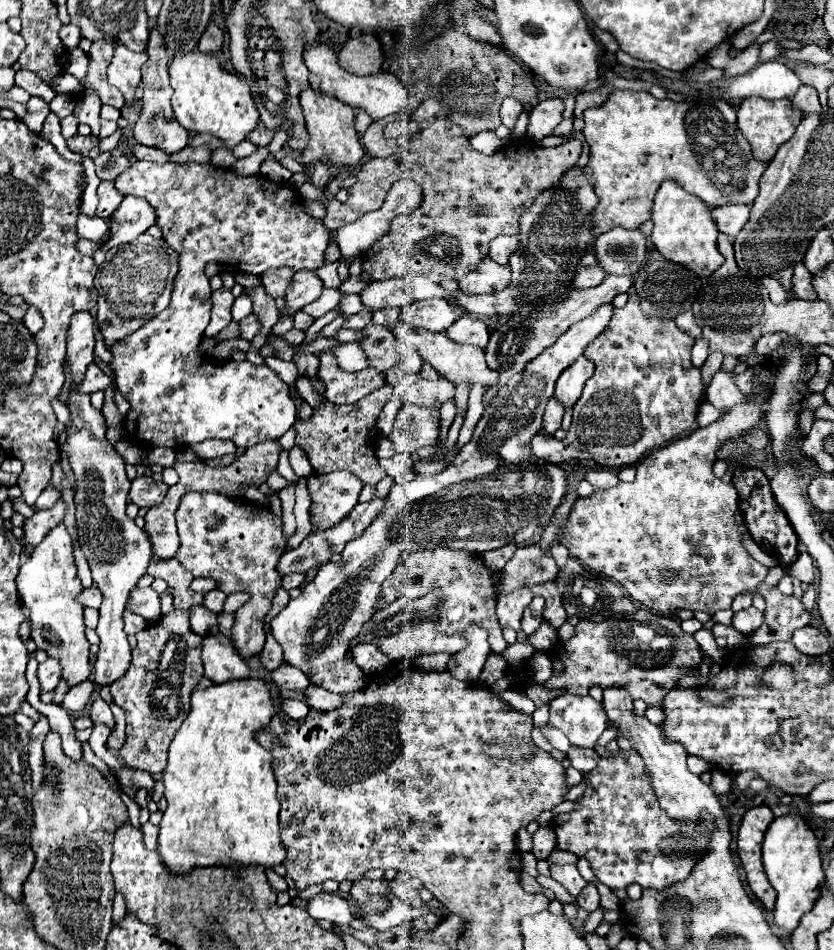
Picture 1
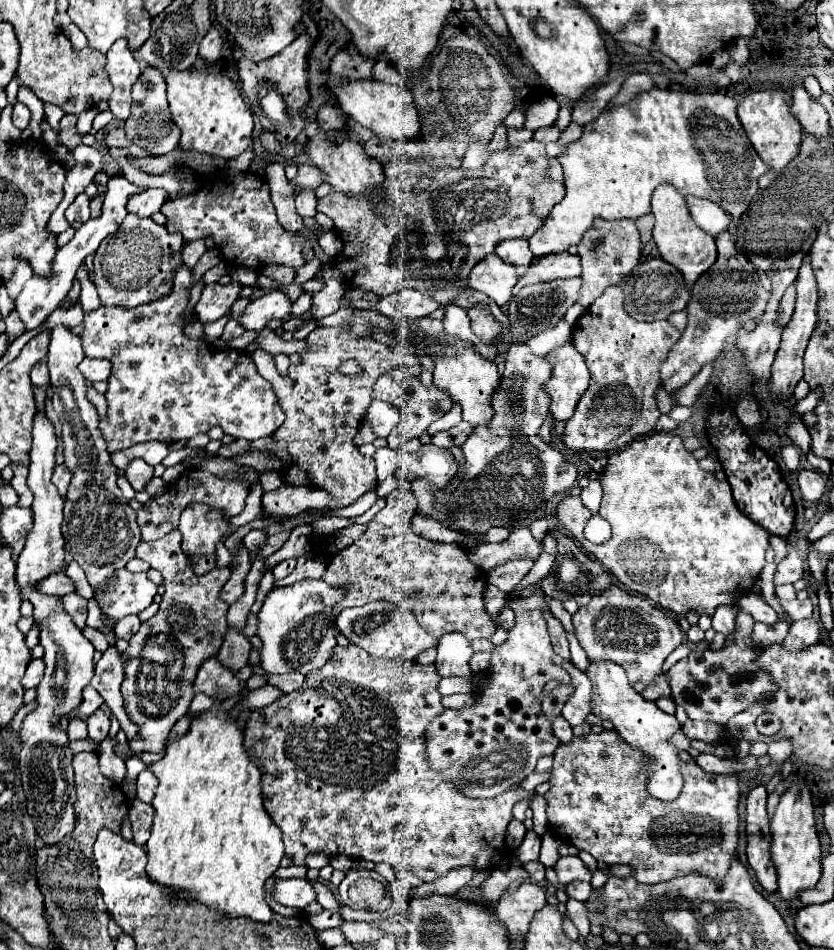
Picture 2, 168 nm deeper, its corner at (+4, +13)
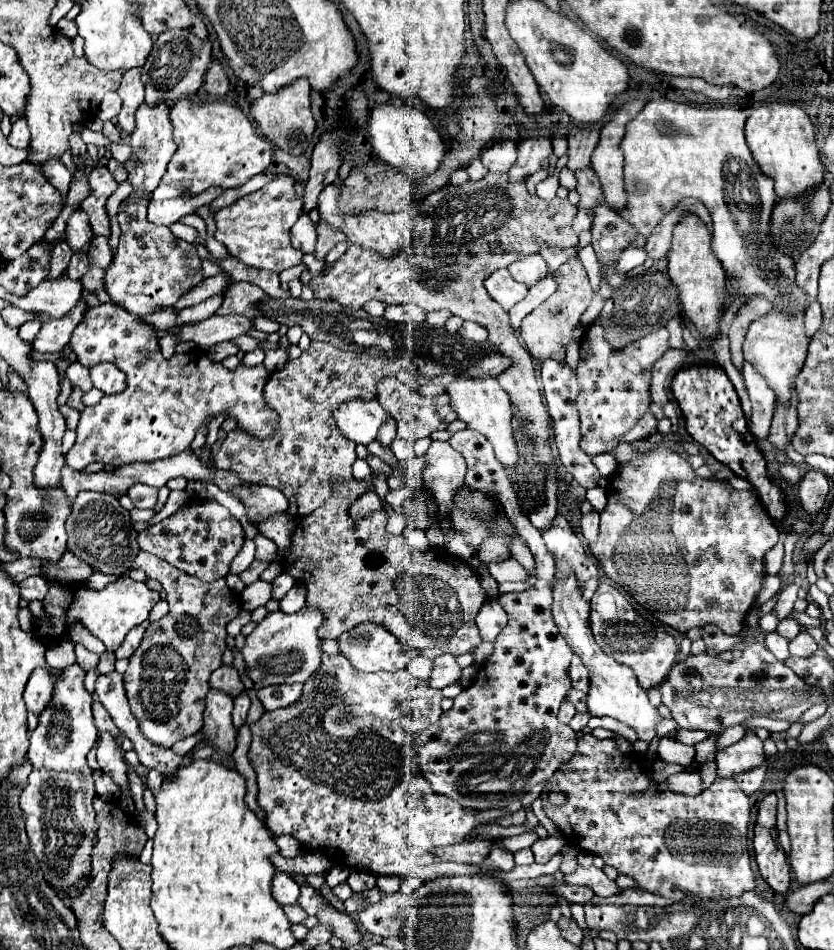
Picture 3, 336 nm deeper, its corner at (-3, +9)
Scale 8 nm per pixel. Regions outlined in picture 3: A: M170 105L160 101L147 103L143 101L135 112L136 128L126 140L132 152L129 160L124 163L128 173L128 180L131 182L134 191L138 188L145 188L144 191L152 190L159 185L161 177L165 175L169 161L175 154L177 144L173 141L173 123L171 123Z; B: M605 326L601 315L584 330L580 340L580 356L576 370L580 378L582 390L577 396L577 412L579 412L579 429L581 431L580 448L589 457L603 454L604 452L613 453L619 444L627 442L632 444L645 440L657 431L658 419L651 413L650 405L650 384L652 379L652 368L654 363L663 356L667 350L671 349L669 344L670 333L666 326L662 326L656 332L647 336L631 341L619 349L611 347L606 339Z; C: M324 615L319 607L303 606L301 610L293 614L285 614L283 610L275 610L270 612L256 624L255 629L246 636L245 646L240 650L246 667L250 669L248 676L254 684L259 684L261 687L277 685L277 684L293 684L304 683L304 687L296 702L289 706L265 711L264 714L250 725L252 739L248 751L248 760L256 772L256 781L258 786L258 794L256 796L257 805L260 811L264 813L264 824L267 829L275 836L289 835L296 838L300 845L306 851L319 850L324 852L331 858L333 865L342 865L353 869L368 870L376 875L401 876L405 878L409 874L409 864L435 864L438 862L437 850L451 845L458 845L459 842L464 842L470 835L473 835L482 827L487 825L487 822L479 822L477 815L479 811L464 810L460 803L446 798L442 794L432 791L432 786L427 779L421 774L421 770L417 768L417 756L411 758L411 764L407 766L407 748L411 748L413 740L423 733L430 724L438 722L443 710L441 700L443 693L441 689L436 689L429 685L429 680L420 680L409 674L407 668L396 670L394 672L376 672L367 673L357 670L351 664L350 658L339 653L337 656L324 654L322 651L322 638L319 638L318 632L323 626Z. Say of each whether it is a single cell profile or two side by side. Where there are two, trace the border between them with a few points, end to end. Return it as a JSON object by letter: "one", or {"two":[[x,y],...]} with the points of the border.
{"A":"one","B":"one","C":{"two":[[323,653],[321,655],[321,663],[303,682]]}}

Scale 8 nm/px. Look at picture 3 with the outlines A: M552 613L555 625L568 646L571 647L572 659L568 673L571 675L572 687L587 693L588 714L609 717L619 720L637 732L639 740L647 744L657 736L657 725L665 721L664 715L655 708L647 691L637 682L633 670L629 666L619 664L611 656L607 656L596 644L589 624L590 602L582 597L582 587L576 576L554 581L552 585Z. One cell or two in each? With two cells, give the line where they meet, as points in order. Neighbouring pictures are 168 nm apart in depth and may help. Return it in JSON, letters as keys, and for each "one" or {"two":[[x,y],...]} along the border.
{"A":{"two":[[574,654],[580,658],[587,670],[589,681],[587,693]]}}

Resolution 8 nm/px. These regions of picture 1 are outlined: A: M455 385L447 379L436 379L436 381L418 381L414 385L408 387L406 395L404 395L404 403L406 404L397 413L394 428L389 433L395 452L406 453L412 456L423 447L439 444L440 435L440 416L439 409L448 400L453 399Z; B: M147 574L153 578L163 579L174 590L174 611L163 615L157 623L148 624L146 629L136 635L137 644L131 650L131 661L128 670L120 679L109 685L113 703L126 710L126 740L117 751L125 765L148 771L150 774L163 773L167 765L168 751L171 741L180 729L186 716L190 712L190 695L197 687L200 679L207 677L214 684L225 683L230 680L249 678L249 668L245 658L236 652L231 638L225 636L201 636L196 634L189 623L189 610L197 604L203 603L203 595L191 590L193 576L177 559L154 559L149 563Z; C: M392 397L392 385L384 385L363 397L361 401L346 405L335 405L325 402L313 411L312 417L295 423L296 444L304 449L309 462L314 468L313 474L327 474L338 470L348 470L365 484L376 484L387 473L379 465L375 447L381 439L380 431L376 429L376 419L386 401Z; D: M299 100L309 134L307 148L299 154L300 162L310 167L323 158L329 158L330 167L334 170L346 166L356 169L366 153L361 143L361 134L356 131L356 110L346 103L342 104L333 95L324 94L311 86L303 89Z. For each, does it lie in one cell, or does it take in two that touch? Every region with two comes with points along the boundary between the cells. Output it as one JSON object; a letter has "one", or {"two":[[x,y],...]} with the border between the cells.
{"A":{"two":[[410,405],[424,405],[438,410]]},"B":{"two":[[203,636],[200,642],[203,675]]},"C":"one","D":"one"}

